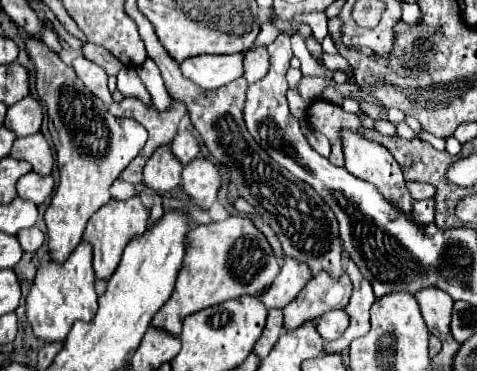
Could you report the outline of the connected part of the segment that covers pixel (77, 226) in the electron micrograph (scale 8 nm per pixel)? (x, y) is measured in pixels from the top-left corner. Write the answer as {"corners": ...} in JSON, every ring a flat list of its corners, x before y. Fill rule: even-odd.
{"corners":[[24,34,28,52,36,64,36,90,48,108,48,130,56,146,60,184,52,196,44,220,48,226,48,256,64,264,82,240,90,216,110,202,110,186,120,172,140,154,146,130,134,120,112,116,104,102,84,88,74,68,68,68,42,40]]}

